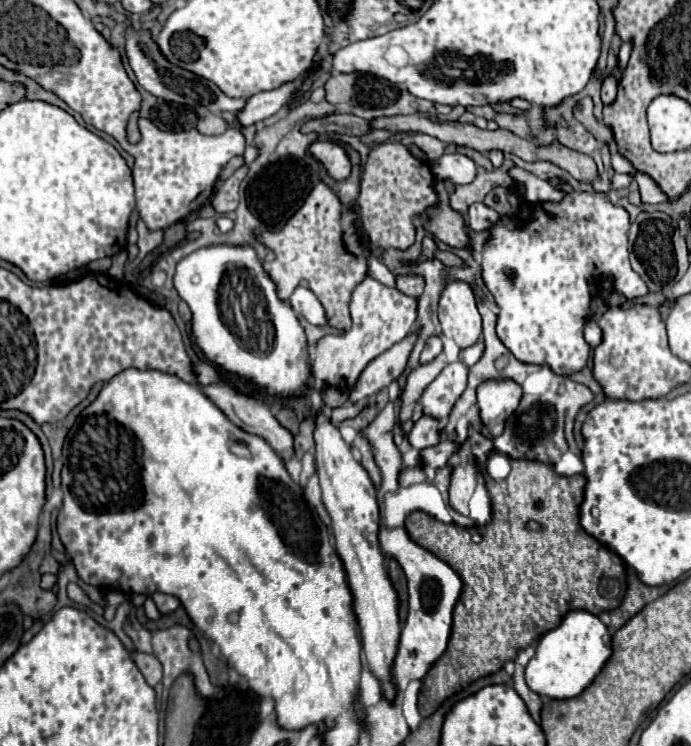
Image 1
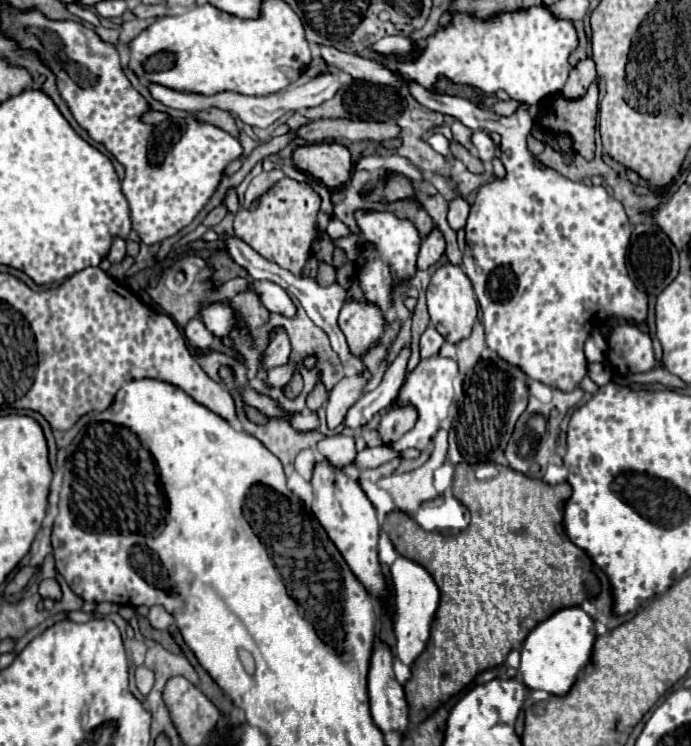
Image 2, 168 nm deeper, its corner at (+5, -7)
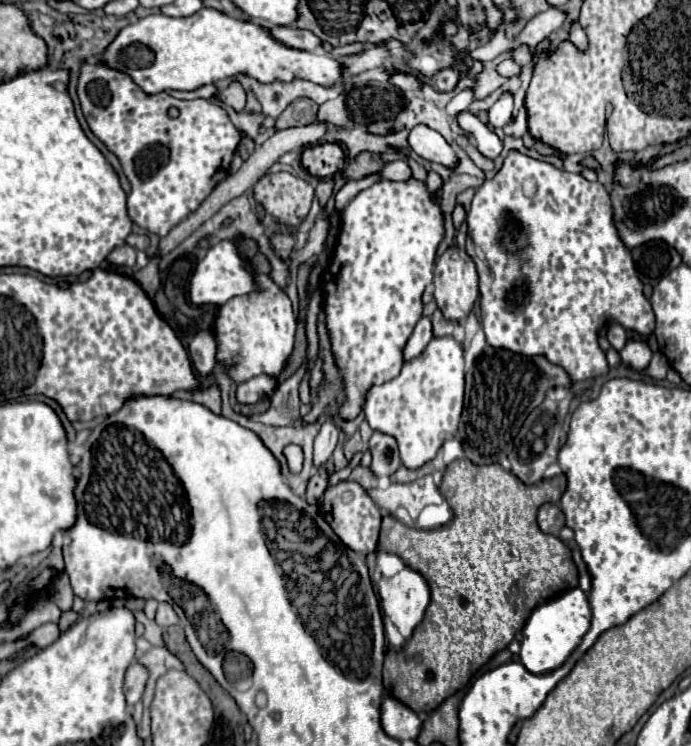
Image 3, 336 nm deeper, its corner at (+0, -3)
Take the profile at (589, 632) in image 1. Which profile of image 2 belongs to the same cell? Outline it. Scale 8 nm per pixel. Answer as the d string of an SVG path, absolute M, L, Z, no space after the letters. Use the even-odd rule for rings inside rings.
M579 606L561 608L545 622L539 622L523 642L519 676L531 690L545 690L549 694L567 694L579 670L591 660L595 644L595 622Z

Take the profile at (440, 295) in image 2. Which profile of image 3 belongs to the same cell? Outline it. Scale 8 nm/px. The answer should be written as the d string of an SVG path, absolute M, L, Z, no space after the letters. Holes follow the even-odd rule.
M450 246L434 264L434 300L440 312L444 314L444 318L462 324L472 312L478 294L478 274L472 258L464 252L464 248Z

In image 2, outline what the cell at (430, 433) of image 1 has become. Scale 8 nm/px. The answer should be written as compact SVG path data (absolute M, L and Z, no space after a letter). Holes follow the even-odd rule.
M377 446L377 448L365 448L363 452L359 452L357 454L357 458L353 460L353 468L357 468L357 470L365 470L365 468L377 468L377 466L381 466L383 462L389 462L389 460L393 460L393 458L397 458L397 452L391 452L391 450L387 450L385 446L381 448L381 446Z

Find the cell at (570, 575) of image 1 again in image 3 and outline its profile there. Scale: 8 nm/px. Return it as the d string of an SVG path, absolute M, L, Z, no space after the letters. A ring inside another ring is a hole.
M456 460L446 468L440 484L440 492L454 512L450 526L418 530L402 524L390 514L382 520L378 550L398 554L410 568L424 574L432 590L430 606L422 624L414 630L414 636L406 642L402 652L390 650L384 660L384 688L416 714L430 714L448 696L464 688L476 670L514 640L516 632L524 626L536 606L578 586L578 568L572 550L558 536L542 534L536 522L538 506L544 500L560 500L564 492L564 476L544 480L536 486L518 482L520 480L500 464L476 466L470 460Z

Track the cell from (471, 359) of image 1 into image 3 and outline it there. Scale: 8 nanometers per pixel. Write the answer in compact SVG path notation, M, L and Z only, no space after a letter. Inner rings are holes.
M452 336L432 338L432 342L424 348L424 352L414 358L412 362L406 362L402 372L380 386L370 386L366 394L366 420L374 430L380 430L384 434L390 434L398 440L400 458L406 468L418 468L432 460L436 452L440 450L442 442L452 438L454 430L458 428L458 420L462 414L462 400L464 400L464 360L462 360L462 346L454 342Z

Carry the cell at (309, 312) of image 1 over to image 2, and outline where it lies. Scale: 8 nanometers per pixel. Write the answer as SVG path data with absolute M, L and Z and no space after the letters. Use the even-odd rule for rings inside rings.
M251 280L249 288L259 296L261 304L269 312L279 312L279 314L285 314L287 318L295 316L295 306L293 306L291 298L287 296L287 292L279 284L267 282L267 280Z

